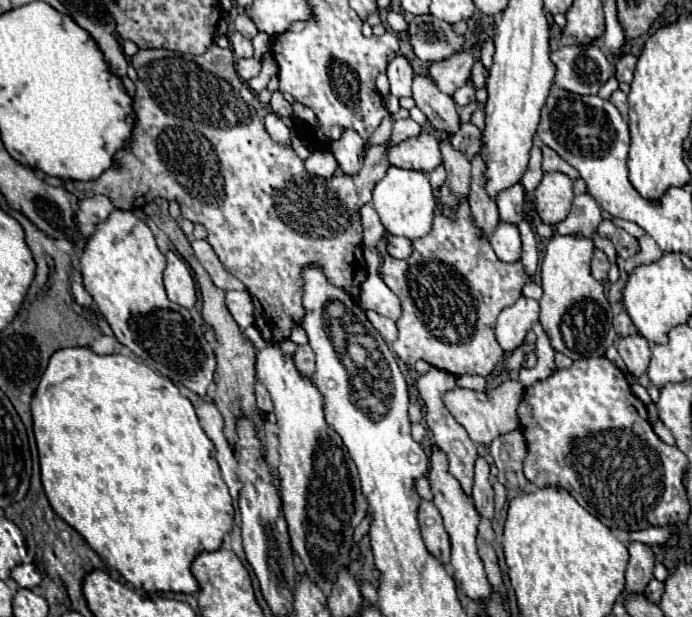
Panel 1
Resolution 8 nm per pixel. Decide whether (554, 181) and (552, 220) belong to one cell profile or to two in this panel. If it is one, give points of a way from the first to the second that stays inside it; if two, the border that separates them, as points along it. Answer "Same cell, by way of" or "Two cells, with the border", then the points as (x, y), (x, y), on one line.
Same cell, by way of (566, 199)

